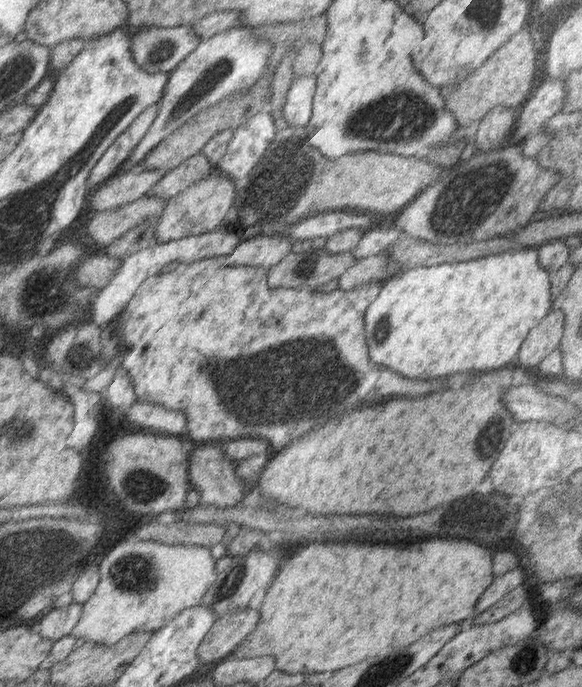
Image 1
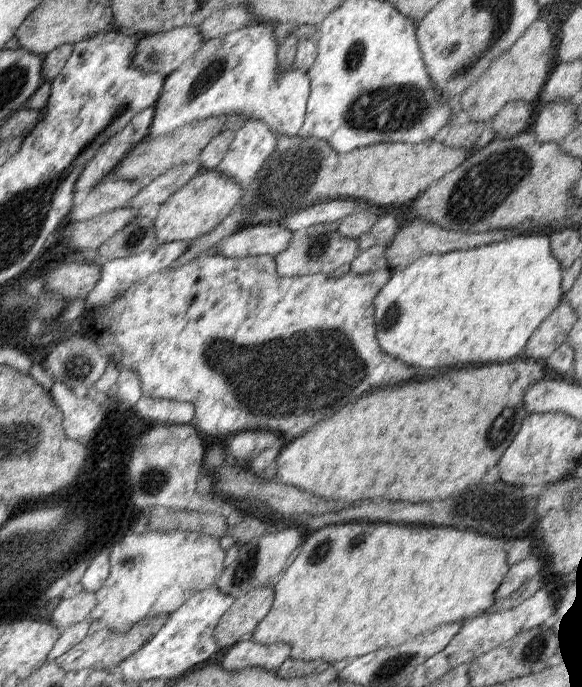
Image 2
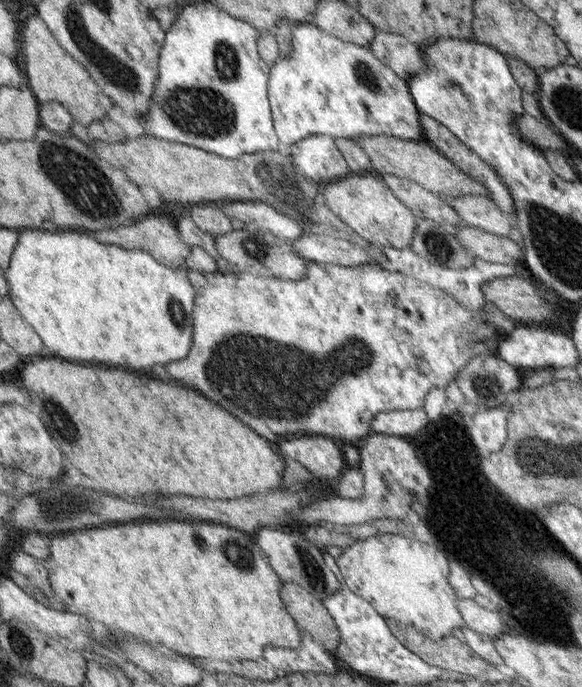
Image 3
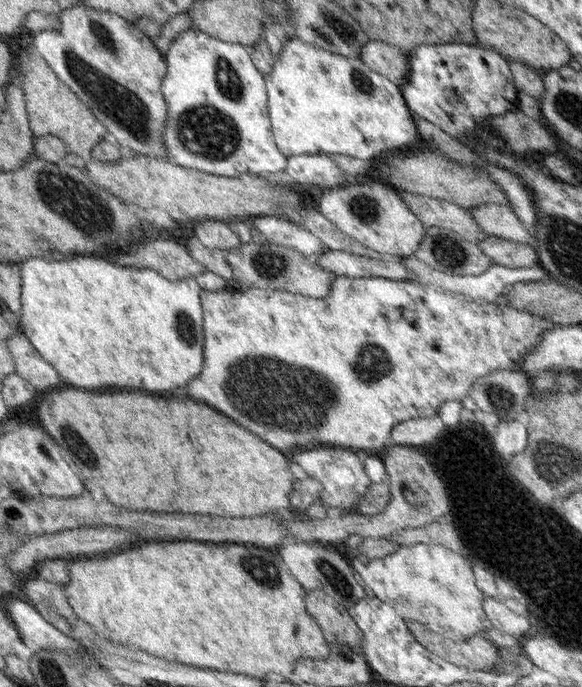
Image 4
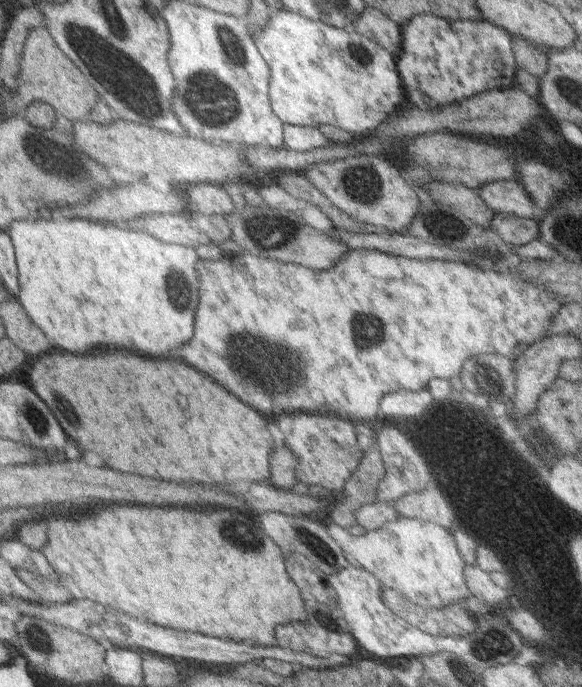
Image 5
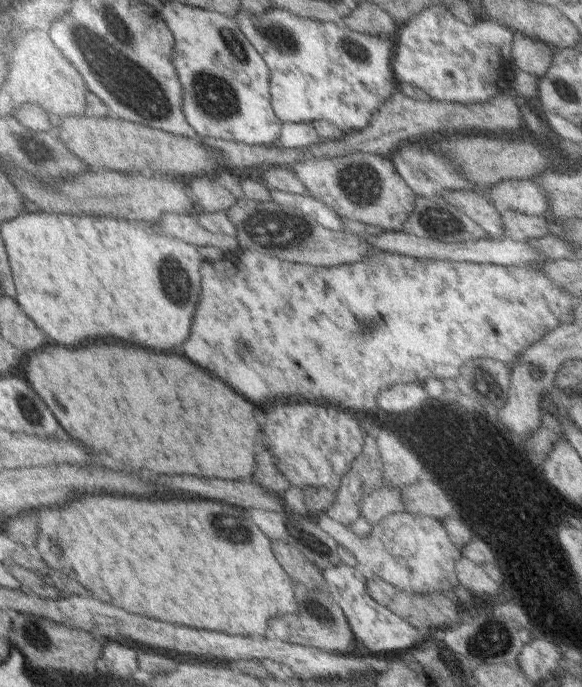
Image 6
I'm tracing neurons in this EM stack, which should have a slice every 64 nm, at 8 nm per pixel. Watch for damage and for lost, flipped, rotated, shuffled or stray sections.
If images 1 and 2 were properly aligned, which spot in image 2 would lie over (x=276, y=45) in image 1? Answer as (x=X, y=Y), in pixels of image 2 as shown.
(x=268, y=53)

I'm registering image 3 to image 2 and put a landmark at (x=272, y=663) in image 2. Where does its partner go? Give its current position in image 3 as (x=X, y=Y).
(x=287, y=671)

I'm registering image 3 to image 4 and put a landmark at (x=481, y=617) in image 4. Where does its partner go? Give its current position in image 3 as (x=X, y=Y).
(x=449, y=609)

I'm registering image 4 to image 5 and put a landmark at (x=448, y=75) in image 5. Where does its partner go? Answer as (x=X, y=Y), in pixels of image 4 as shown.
(x=447, y=98)

